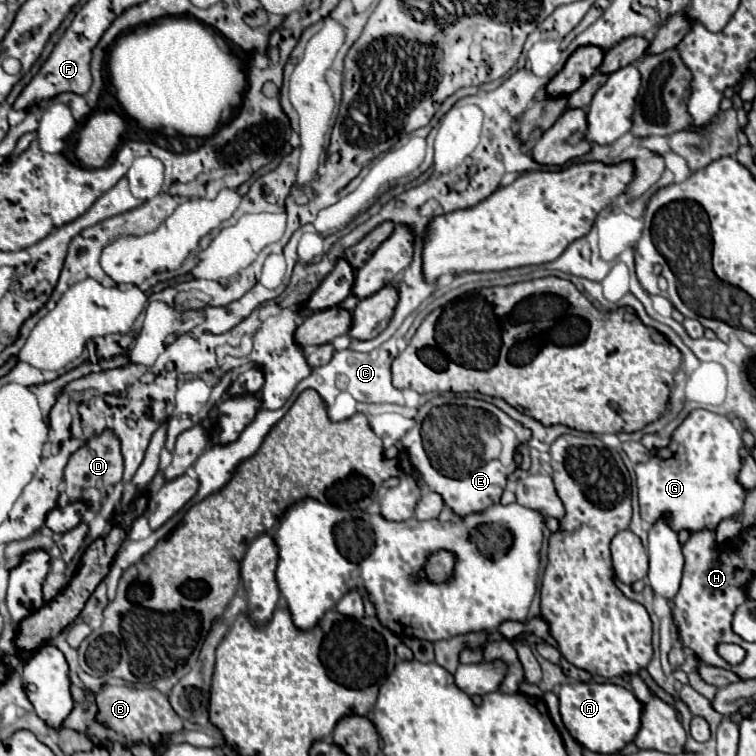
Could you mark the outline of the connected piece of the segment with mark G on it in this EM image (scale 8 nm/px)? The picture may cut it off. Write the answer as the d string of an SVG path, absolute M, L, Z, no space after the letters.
M705 409L693 411L673 433L673 441L659 455L673 455L667 459L649 459L635 465L641 517L649 523L669 513L673 529L715 529L721 519L739 517L745 501L745 489L737 483L741 469L739 449L743 447L741 433L733 423L717 413Z

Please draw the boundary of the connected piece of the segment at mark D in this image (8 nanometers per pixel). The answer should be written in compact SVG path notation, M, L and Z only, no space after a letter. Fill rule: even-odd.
M95 435L87 439L83 447L79 447L65 465L65 493L69 495L69 501L83 501L87 505L95 505L103 499L107 487L115 485L123 477L123 455L121 455L121 443L115 435Z

